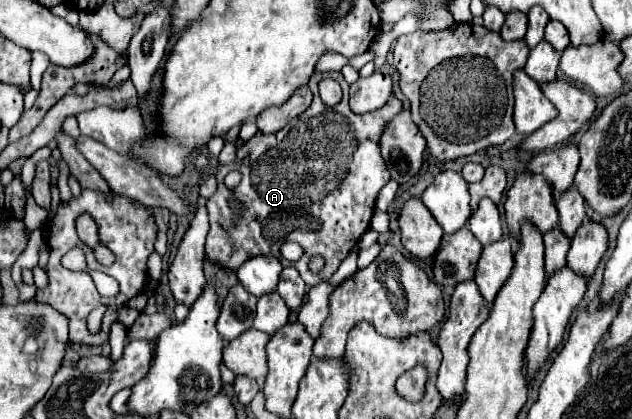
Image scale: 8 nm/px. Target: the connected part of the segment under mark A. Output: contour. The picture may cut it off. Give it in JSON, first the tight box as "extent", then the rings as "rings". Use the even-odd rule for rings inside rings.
{"extent":[205,72,403,286],"rings":[[[315,72],[309,80],[309,88],[313,92],[313,104],[303,114],[295,116],[275,134],[257,132],[237,150],[237,158],[231,164],[221,164],[215,172],[217,192],[207,200],[211,228],[205,250],[207,256],[223,268],[237,270],[249,256],[267,254],[275,256],[283,266],[297,268],[305,284],[315,286],[325,282],[339,268],[369,228],[377,194],[389,182],[389,170],[379,152],[379,140],[385,126],[401,112],[403,104],[399,98],[391,96],[383,108],[371,114],[355,114],[349,108],[349,86],[339,72]],[[325,76],[337,76],[337,82],[343,86],[343,100],[335,108],[325,106],[317,92],[317,82]],[[247,154],[251,154],[251,160],[243,164]],[[231,170],[243,174],[241,184],[233,190],[223,184],[225,174]],[[231,198],[243,206],[241,218],[235,218],[229,208]],[[287,240],[303,246],[305,254],[301,260],[289,262],[281,256],[279,248]],[[313,256],[325,258],[325,266],[319,274],[309,270]]]}

